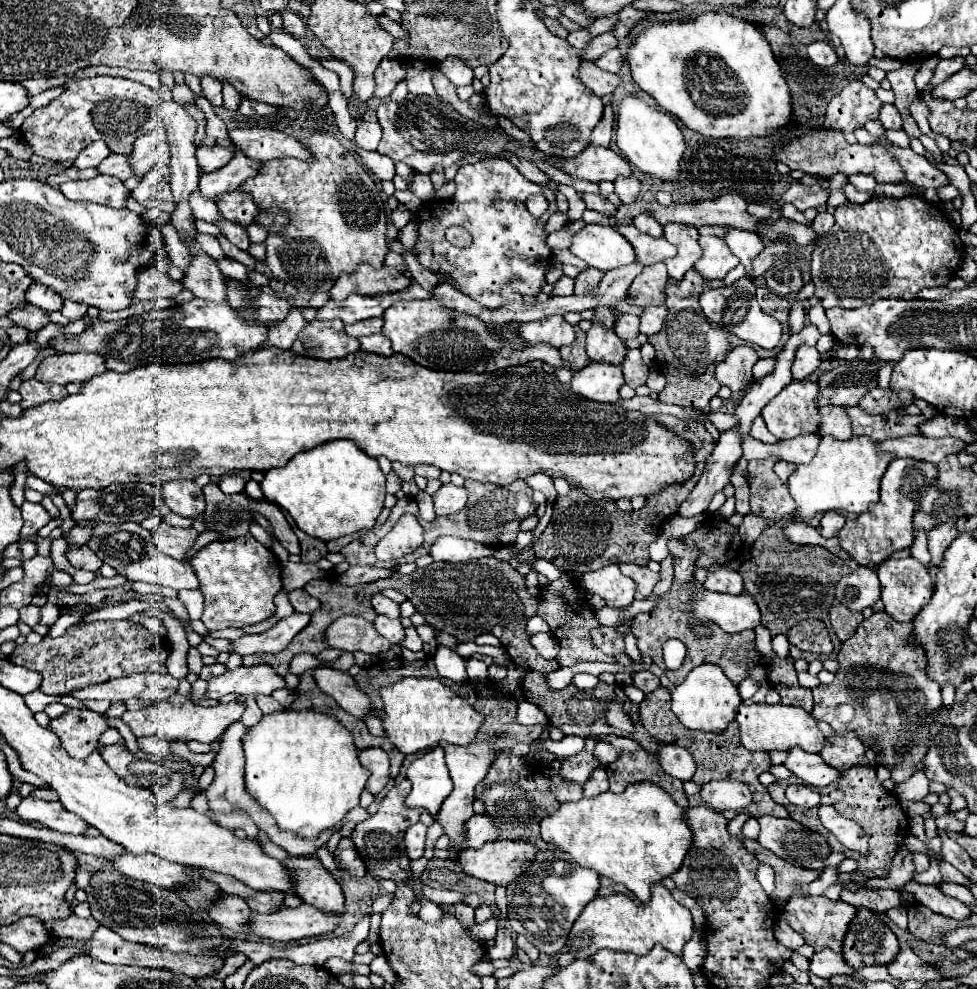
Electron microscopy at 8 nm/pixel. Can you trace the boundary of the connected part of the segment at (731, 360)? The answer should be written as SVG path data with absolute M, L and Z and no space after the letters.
M740 345L734 347L724 363L716 365L716 379L720 381L720 385L730 387L732 393L740 393L754 377L752 377L752 367L758 361L756 351L752 347Z

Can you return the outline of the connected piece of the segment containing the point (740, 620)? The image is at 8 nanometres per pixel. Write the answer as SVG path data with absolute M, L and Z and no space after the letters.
M704 591L694 597L692 611L700 619L718 623L726 633L740 633L760 625L760 609L752 595L722 595Z

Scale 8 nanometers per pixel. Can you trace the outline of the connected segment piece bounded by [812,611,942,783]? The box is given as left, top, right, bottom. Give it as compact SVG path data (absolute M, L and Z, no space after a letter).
M886 611L874 613L842 643L834 681L812 689L814 719L830 723L838 737L844 737L848 731L856 733L880 757L896 783L924 771L930 717L942 707L940 685L926 677L926 657L920 645L908 641L910 635L910 623L898 623Z

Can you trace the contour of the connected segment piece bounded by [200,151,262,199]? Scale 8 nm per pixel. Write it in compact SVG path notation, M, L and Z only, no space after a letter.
M238 151L228 165L224 165L218 171L202 175L200 191L208 199L216 199L220 193L238 189L246 179L254 177L260 171L260 167L262 167L260 161L252 161L250 157L244 157L244 153Z

